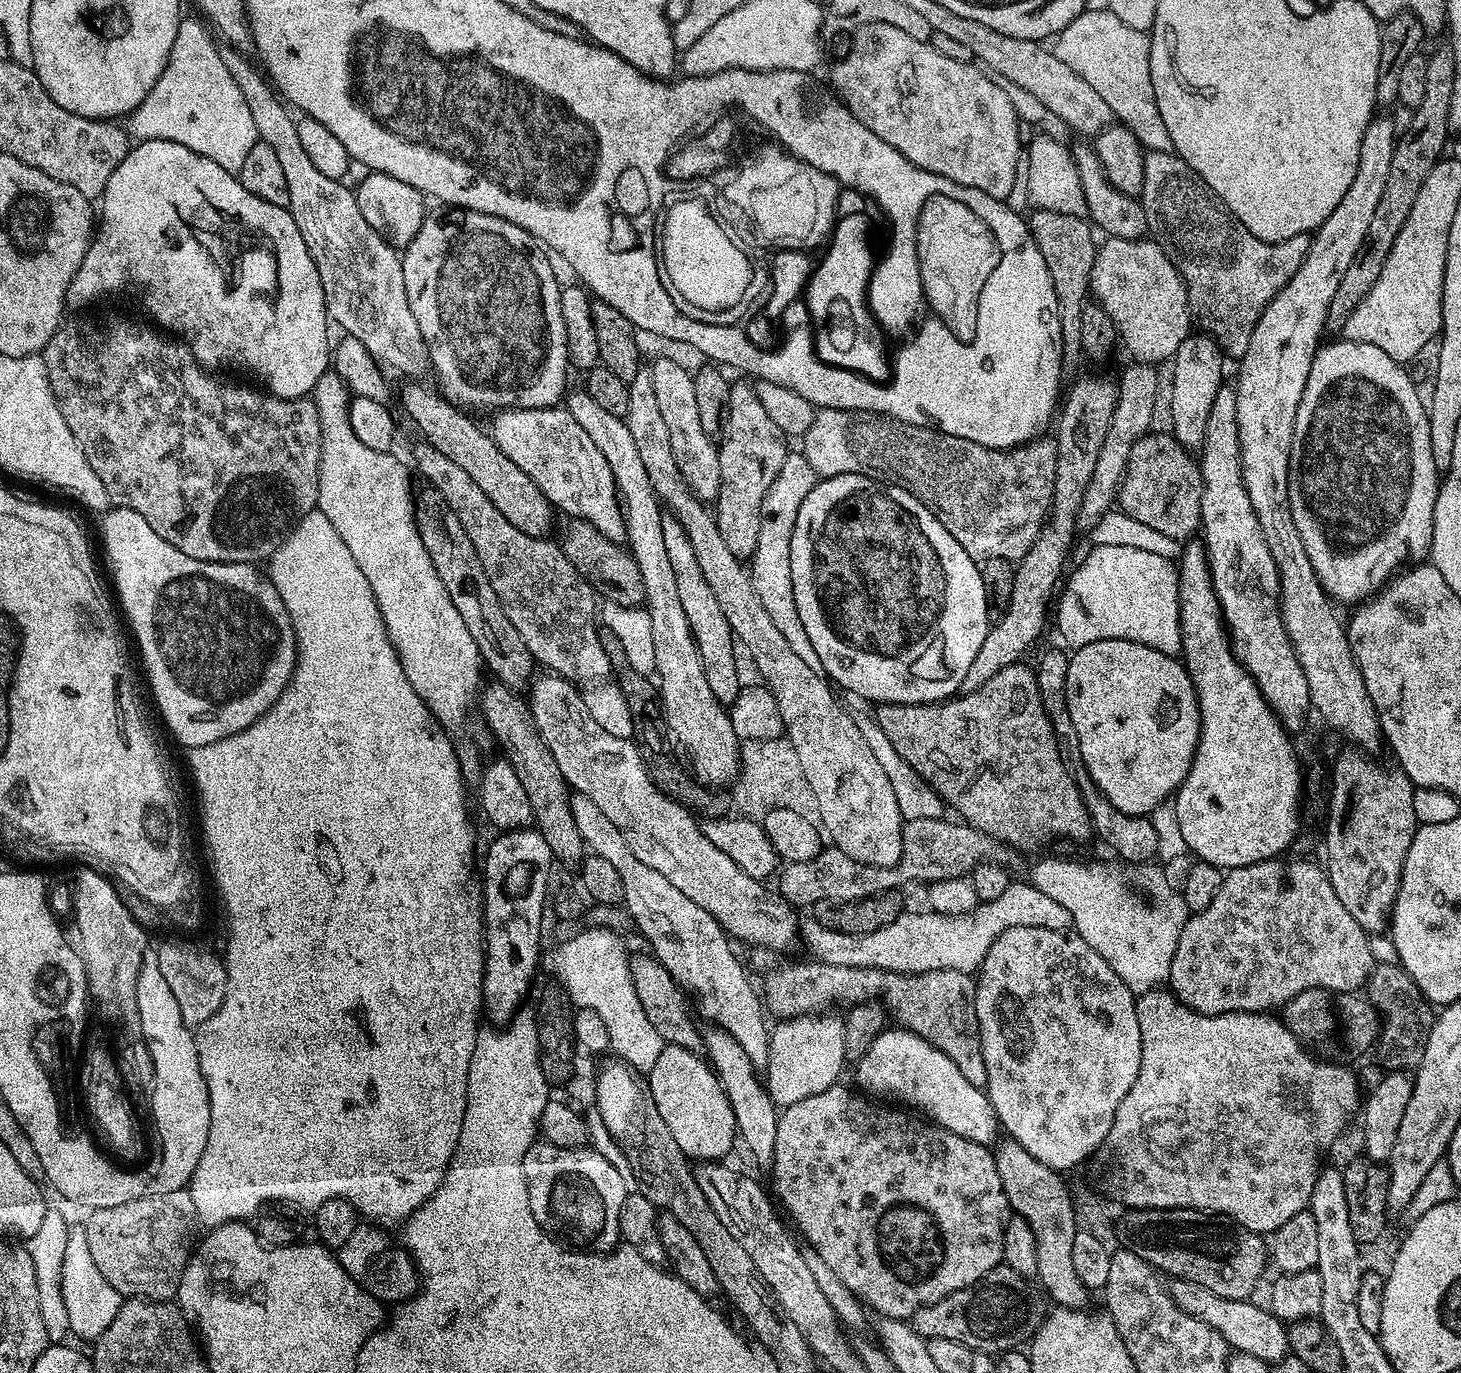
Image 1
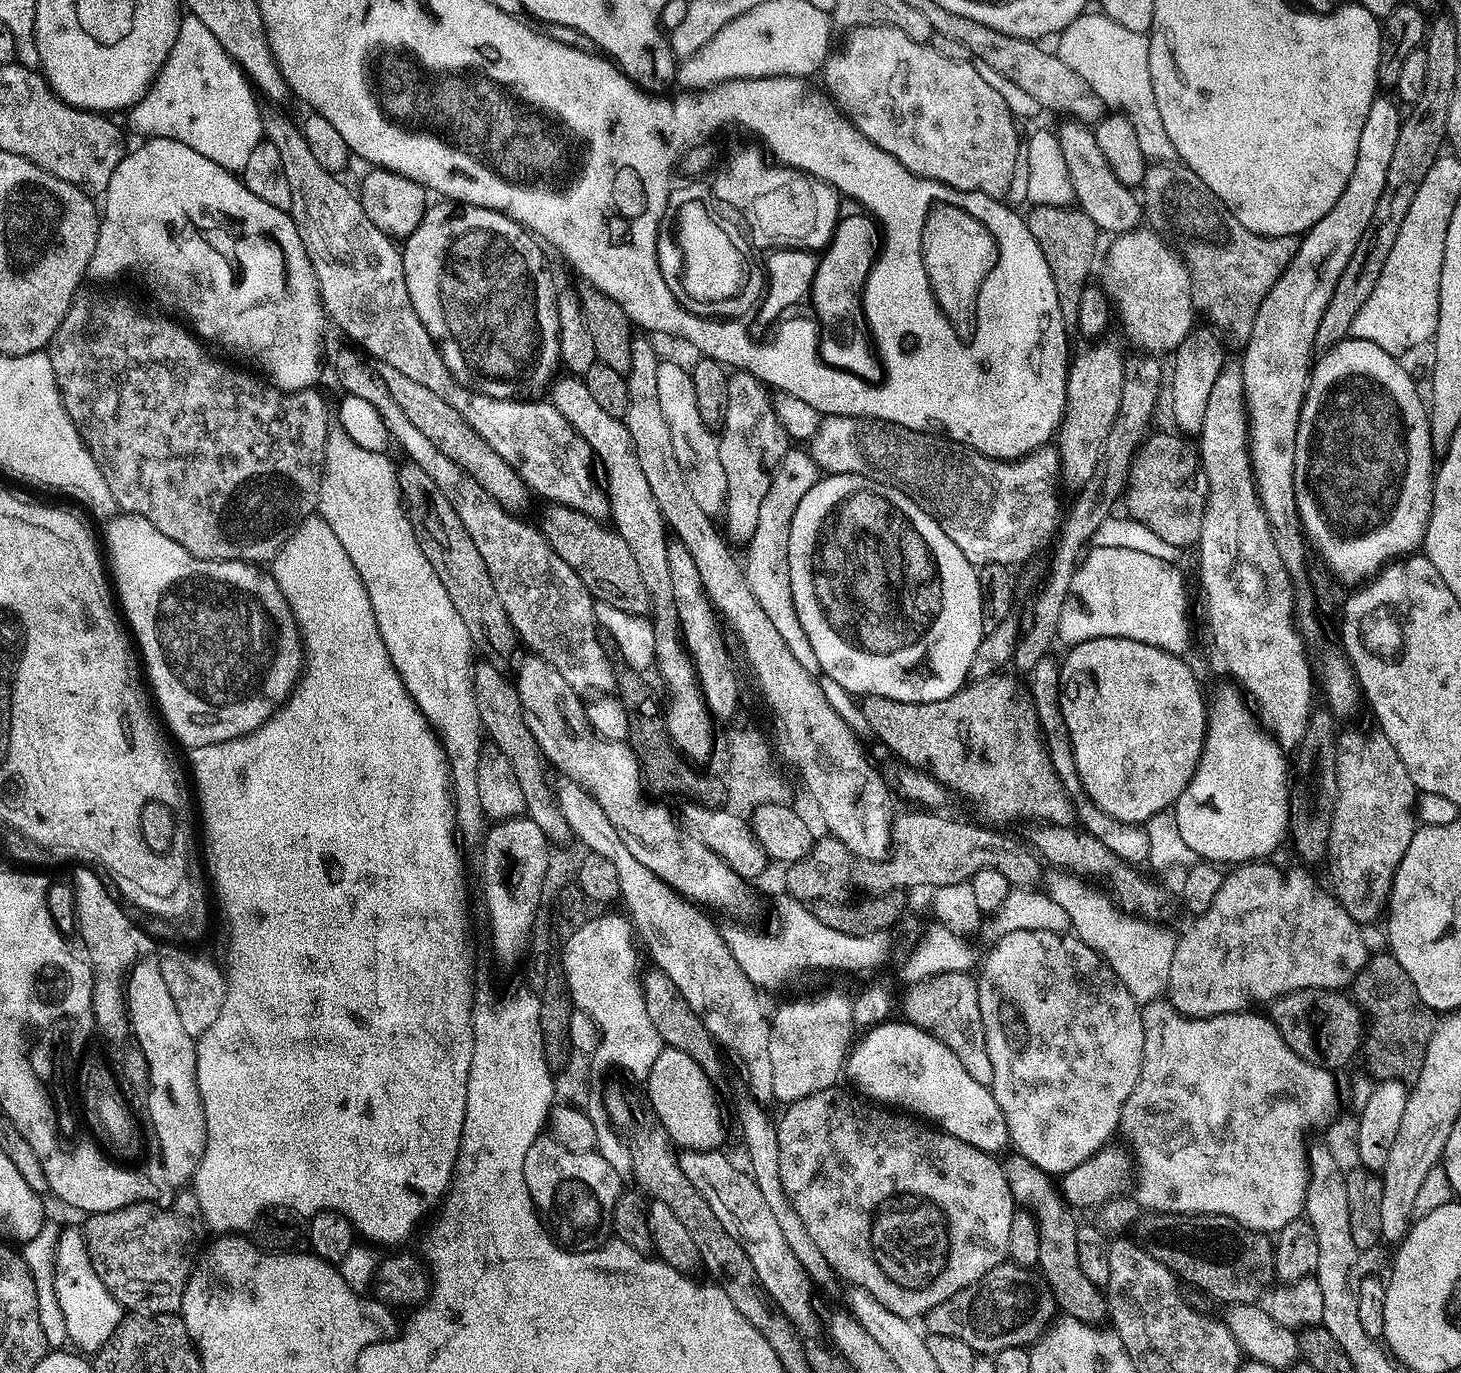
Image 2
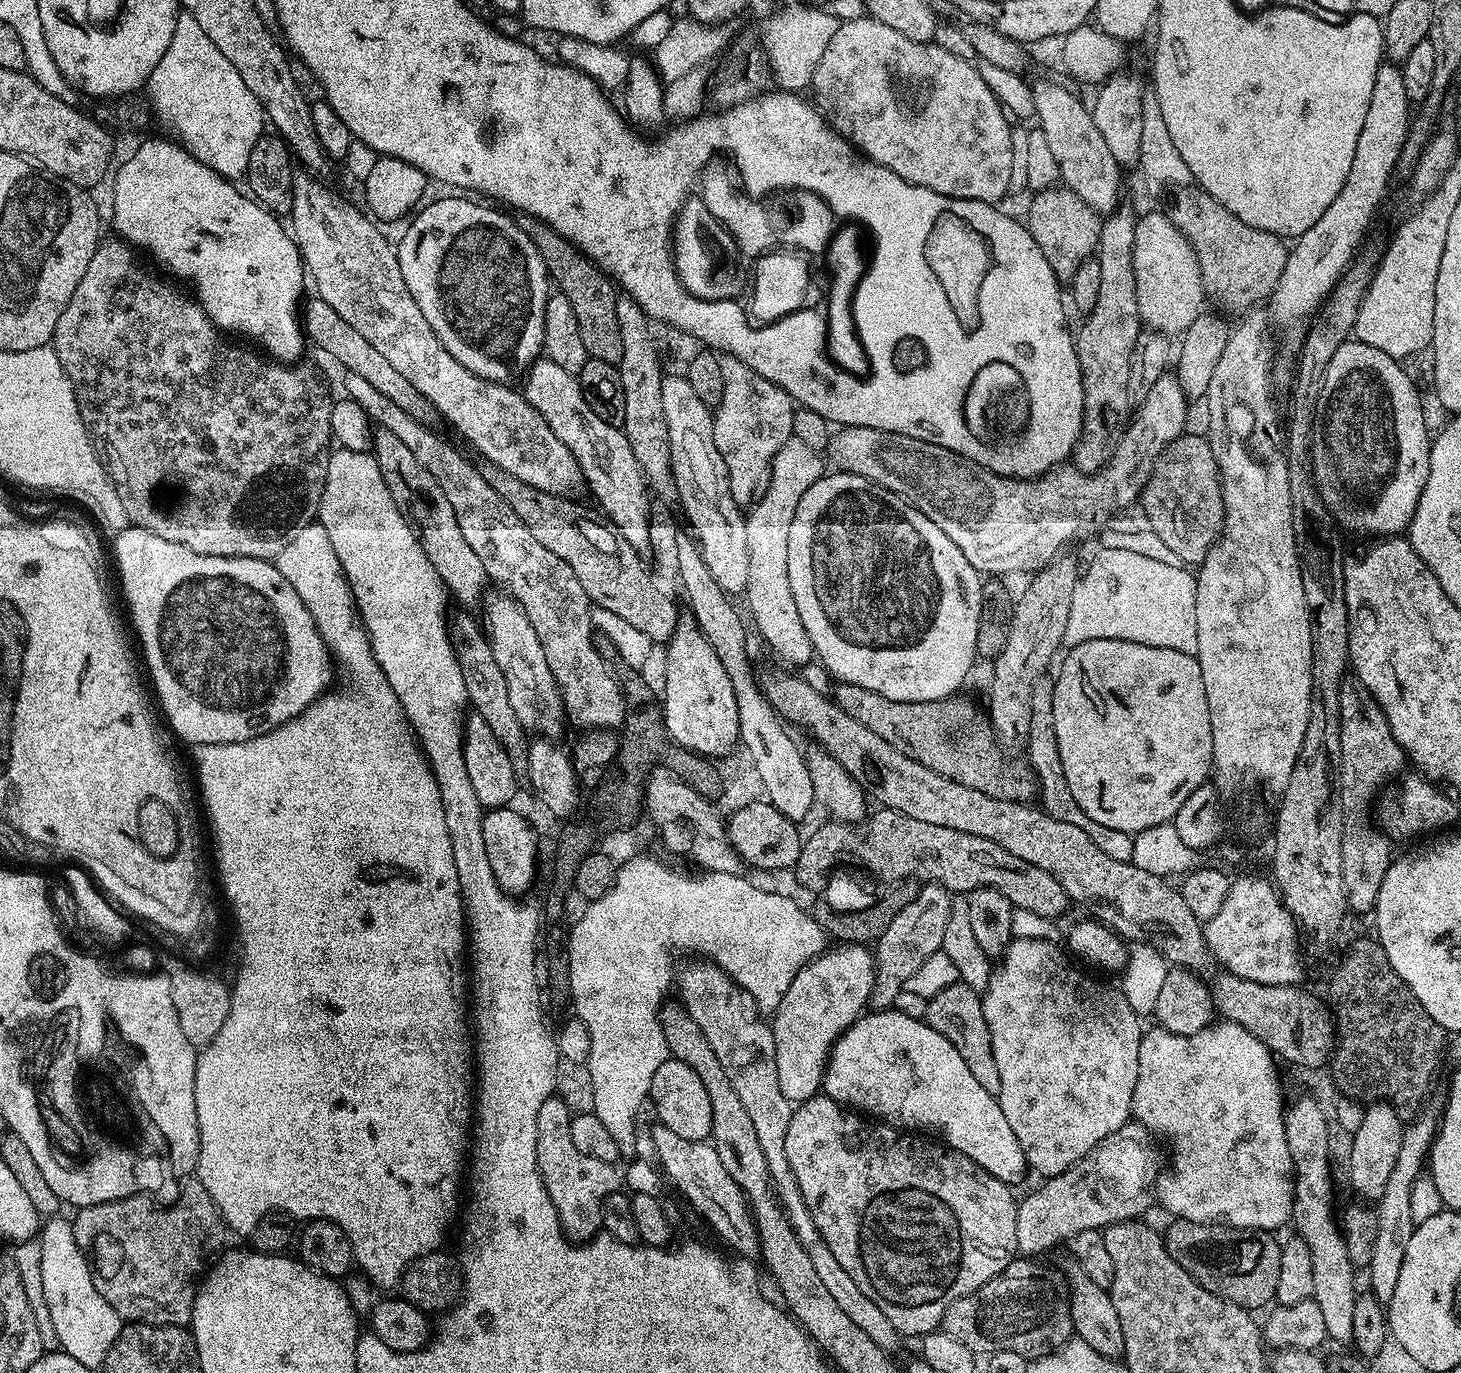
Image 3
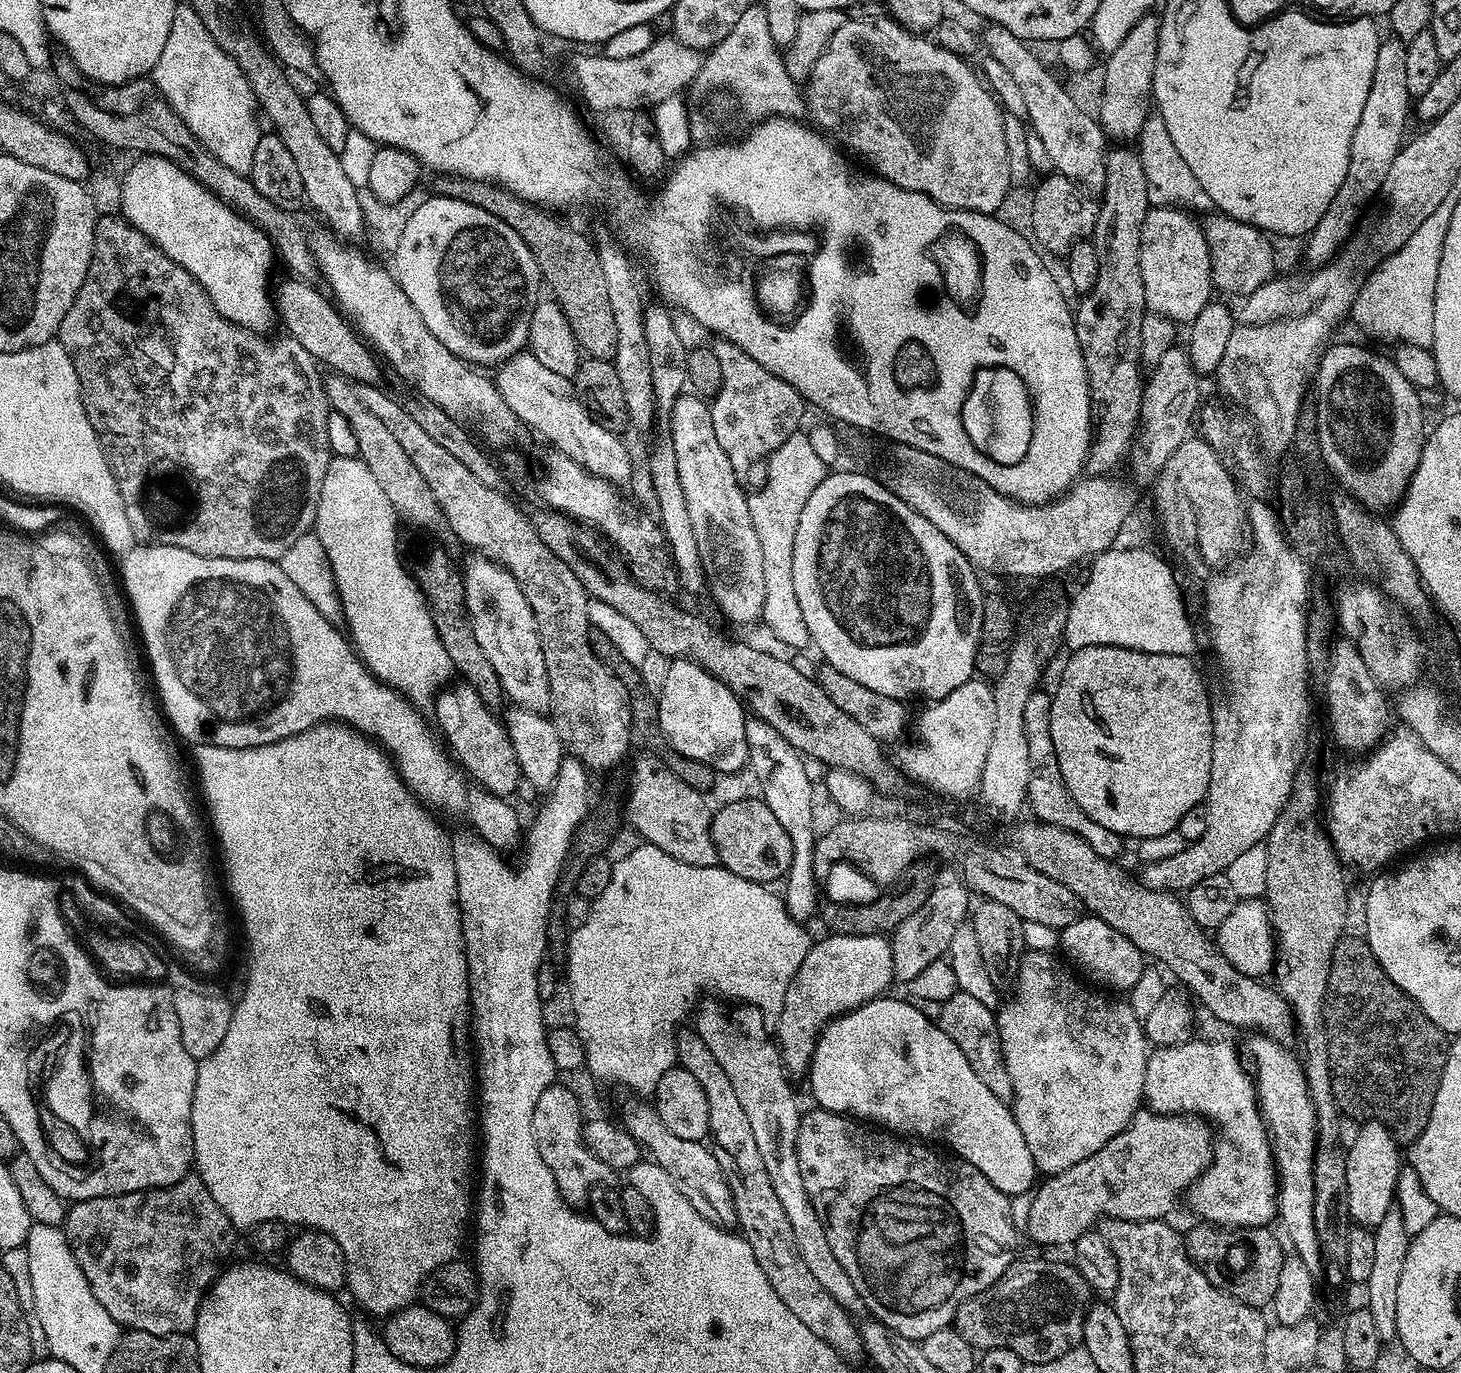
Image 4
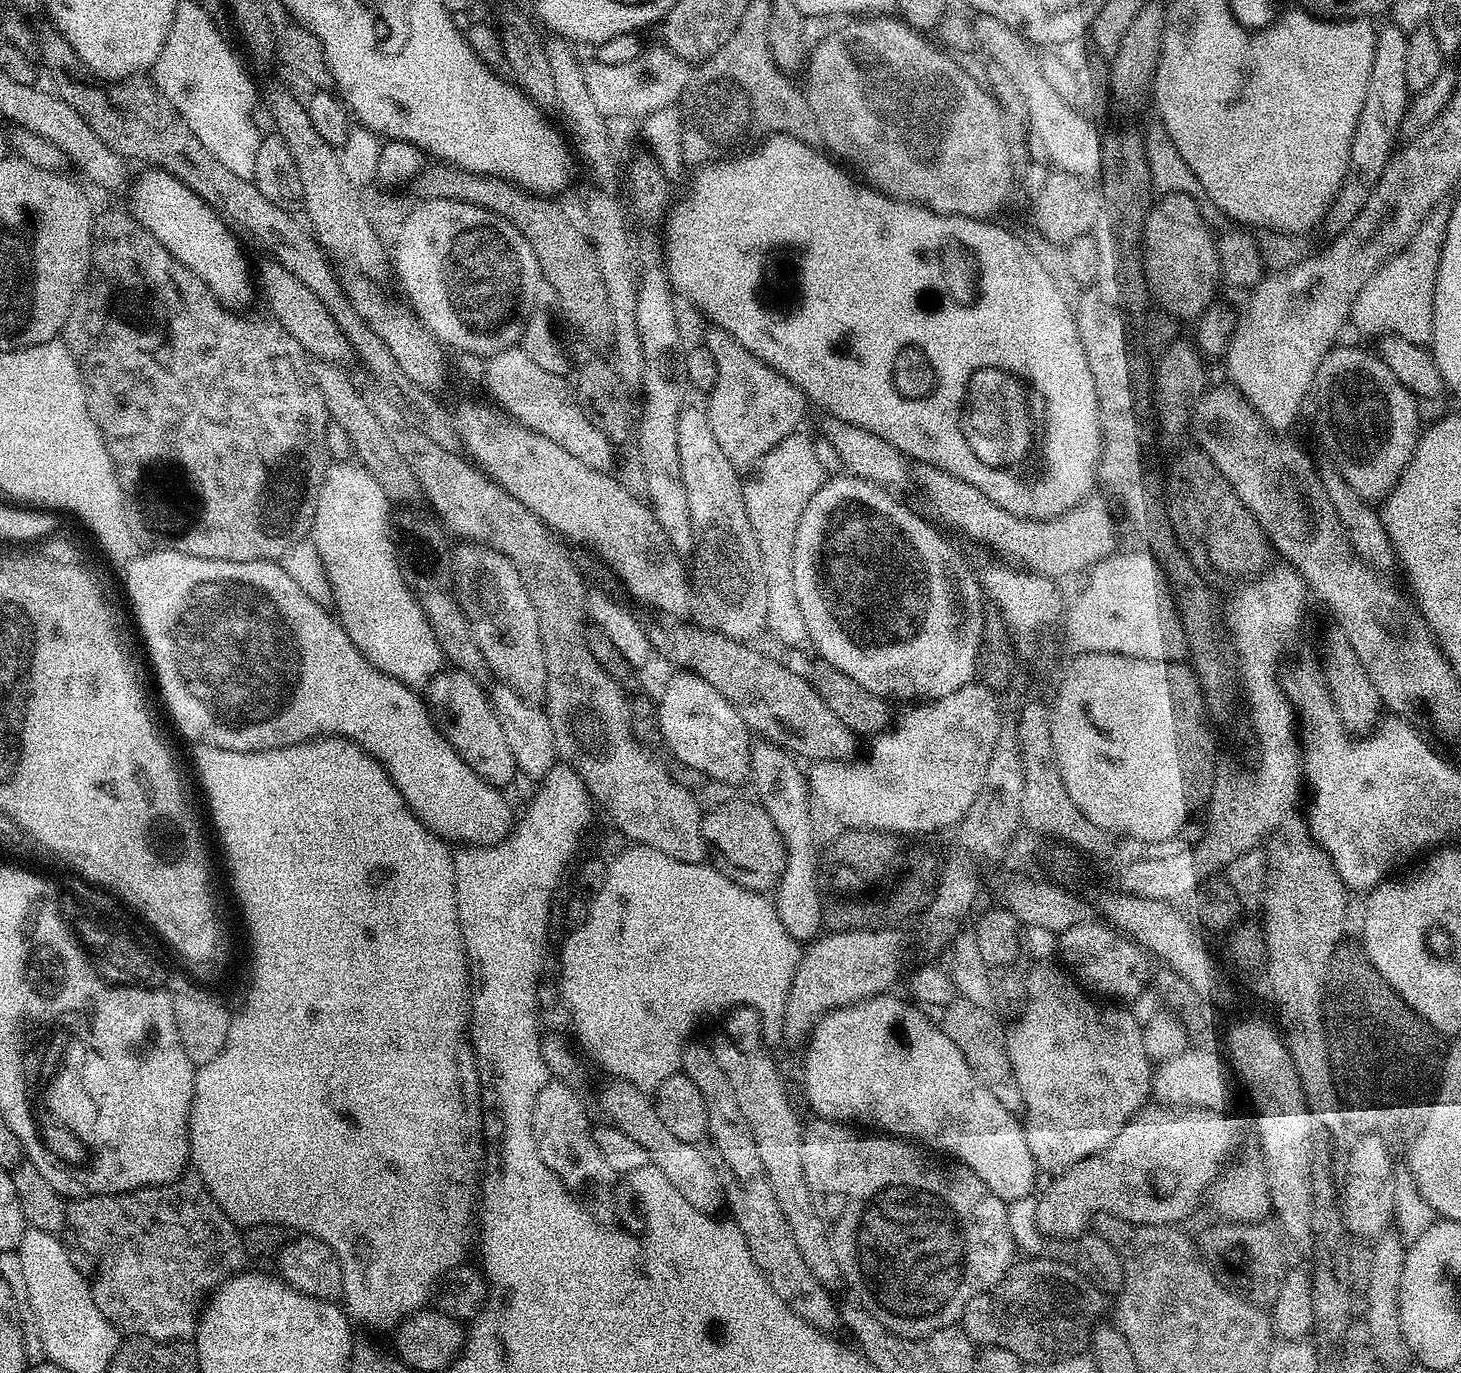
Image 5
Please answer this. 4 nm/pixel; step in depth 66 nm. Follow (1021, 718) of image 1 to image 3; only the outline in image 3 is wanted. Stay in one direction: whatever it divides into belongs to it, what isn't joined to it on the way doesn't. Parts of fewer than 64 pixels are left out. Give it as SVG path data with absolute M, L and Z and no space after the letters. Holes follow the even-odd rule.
M843 682L835 685L834 699L850 718L862 722L866 730L874 730L874 734L890 742L894 750L902 750L902 754L954 782L962 782L999 800L1028 802L1031 796L1033 799L1037 795L1036 773L1023 759L1007 760L1004 757L1005 749L998 743L991 727L987 723L974 724L972 710L964 700L958 701L948 712L949 720L957 727L956 732L952 732L950 725L940 721L942 704L938 700L894 702L894 698L882 698L882 694L874 694L874 690Z

